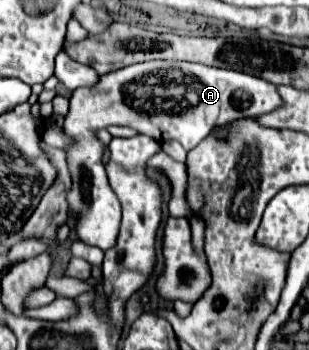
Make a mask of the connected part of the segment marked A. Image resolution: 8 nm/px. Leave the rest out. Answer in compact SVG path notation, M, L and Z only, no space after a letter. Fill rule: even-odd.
M165 59L129 65L109 75L101 75L99 83L93 87L75 89L69 97L69 113L65 115L63 125L73 143L63 151L71 173L67 203L75 217L79 241L109 249L117 239L121 221L119 201L109 189L103 169L103 153L107 151L107 145L97 137L97 131L107 129L109 125L119 125L147 133L159 141L193 139L195 147L209 135L213 127L235 119L261 115L279 105L281 99L277 95L277 87L265 79L201 63Z

